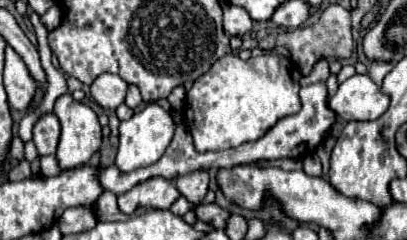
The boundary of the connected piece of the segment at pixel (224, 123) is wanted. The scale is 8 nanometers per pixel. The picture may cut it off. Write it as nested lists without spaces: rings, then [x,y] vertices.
[[[228,53],[222,59],[218,59],[210,67],[210,71],[200,79],[196,79],[192,89],[186,93],[184,117],[190,129],[190,135],[194,139],[196,151],[224,151],[248,141],[258,141],[270,127],[276,125],[278,119],[298,113],[300,85],[298,81],[292,79],[290,71],[298,71],[298,67],[294,67],[290,59],[276,57],[276,55],[260,55],[260,57],[250,57],[248,61],[242,61],[236,53]]]

